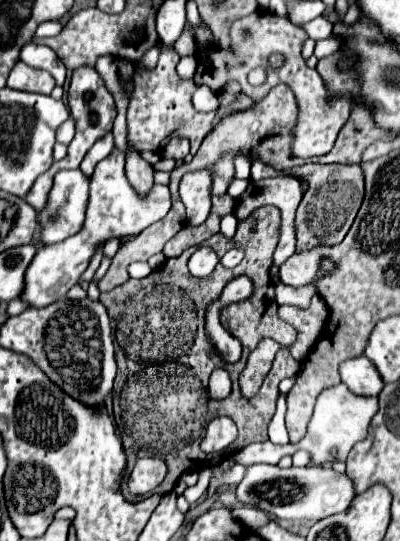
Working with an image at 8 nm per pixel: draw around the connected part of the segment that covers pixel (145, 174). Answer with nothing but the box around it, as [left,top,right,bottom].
[125,144,153,194]

